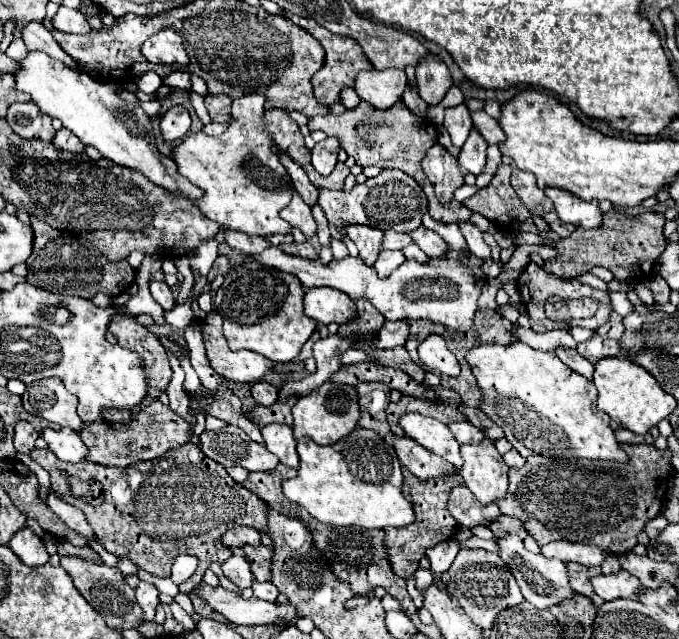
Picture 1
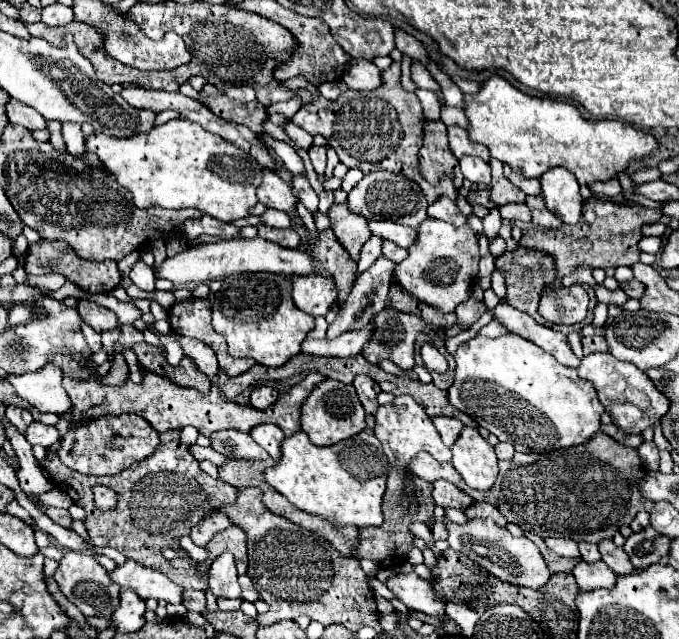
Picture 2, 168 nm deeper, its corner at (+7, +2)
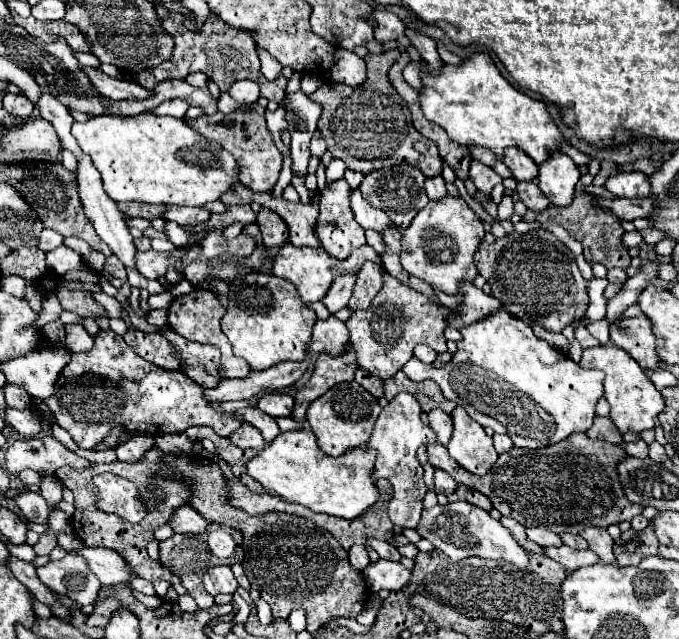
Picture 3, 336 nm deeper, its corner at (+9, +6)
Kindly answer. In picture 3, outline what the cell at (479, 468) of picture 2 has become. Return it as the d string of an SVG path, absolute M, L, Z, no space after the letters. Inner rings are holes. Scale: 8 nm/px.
M456 408L450 416L454 420L454 432L446 446L450 456L470 474L484 476L498 460L492 438L486 436L484 428L474 422L462 408Z

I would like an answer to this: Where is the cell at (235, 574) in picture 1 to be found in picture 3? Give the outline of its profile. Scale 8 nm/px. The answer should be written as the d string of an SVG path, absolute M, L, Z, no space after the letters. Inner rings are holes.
M214 566L206 570L204 574L204 588L208 594L234 594L238 588L238 582L230 570L230 566Z

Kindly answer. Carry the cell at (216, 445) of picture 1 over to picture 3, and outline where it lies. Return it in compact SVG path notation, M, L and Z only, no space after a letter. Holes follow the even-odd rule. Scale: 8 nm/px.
M242 422L242 426L228 436L228 440L230 440L234 446L242 448L242 450L252 448L252 450L260 452L260 450L264 450L264 446L266 446L262 434L260 434L254 426L250 426L250 424L246 424L246 422Z

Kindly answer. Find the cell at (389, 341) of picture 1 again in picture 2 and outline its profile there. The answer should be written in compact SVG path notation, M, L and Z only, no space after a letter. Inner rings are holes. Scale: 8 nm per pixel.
M364 326L360 330L352 330L340 334L338 338L306 338L302 342L302 352L310 356L324 356L324 358L350 358L360 354L362 346L372 336L372 326Z

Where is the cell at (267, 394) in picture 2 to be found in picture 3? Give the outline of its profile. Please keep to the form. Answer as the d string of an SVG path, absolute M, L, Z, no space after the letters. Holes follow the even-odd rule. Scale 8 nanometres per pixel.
M280 392L264 394L264 396L258 400L258 408L260 408L262 412L270 414L272 418L278 418L278 416L290 416L290 414L292 414L292 406L294 406L292 396L280 394Z

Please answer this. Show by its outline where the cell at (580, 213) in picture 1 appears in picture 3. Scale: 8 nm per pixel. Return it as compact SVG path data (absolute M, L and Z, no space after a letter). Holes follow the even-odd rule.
M554 152L552 158L538 166L538 186L554 206L568 206L574 198L580 172L576 164L562 152Z

